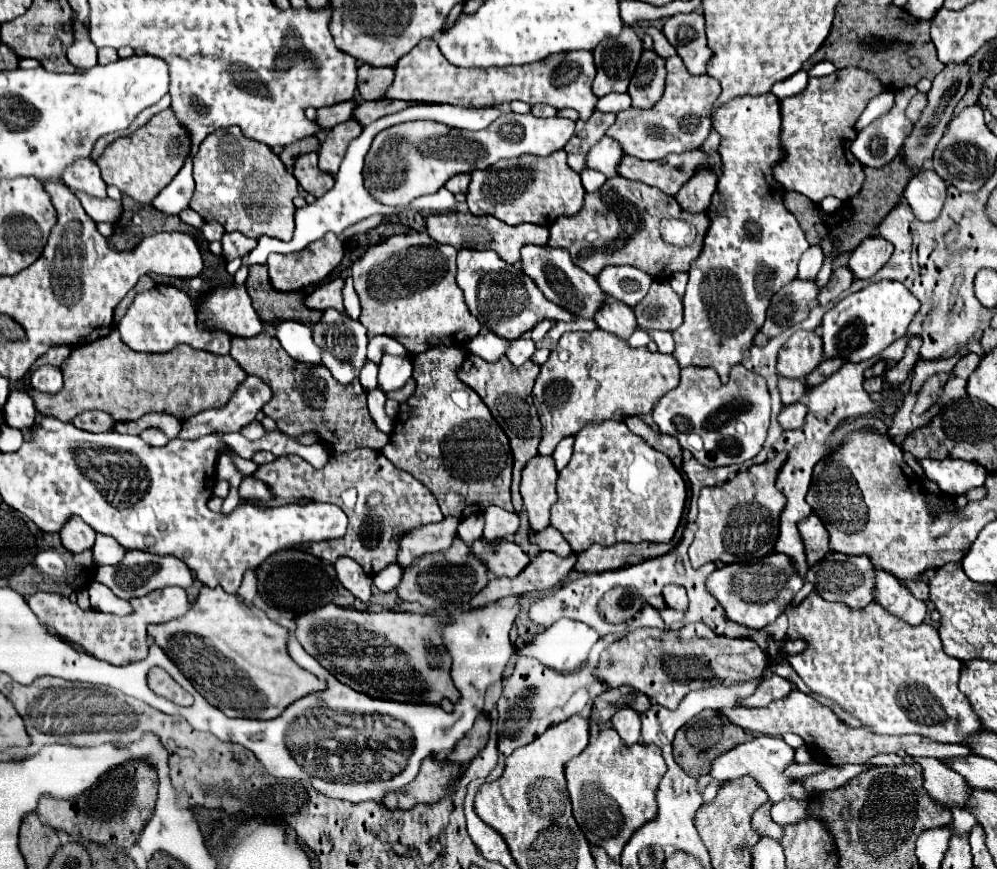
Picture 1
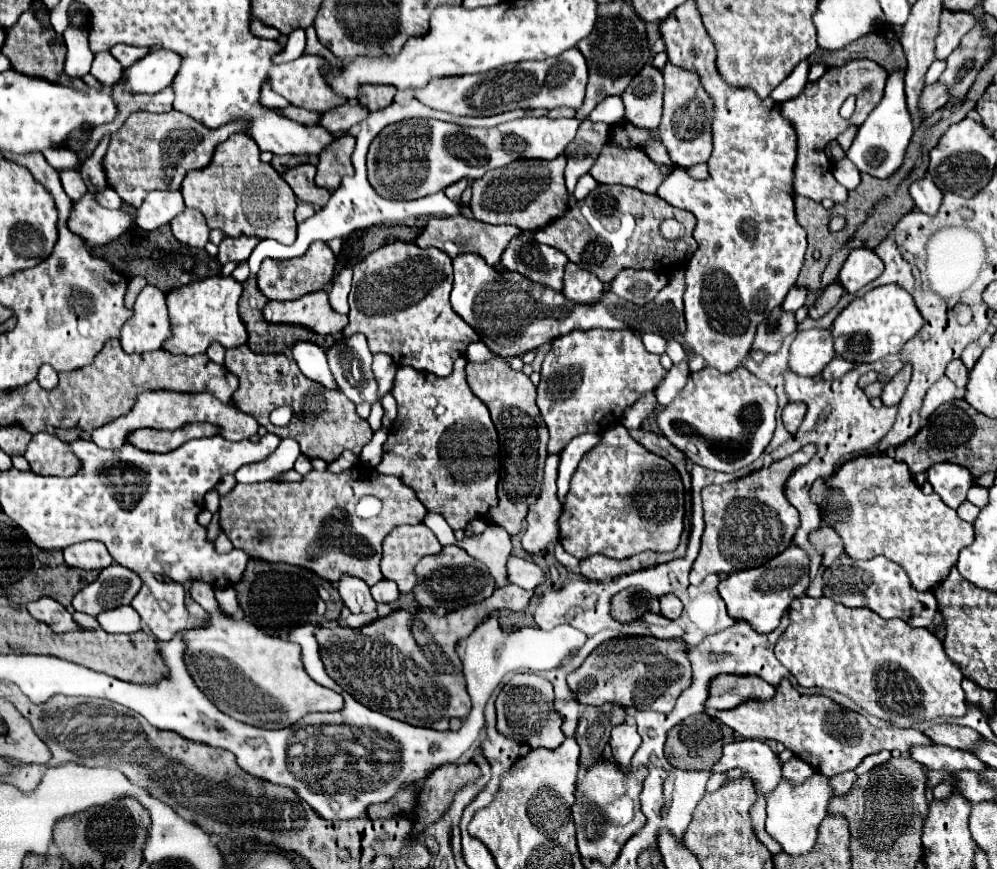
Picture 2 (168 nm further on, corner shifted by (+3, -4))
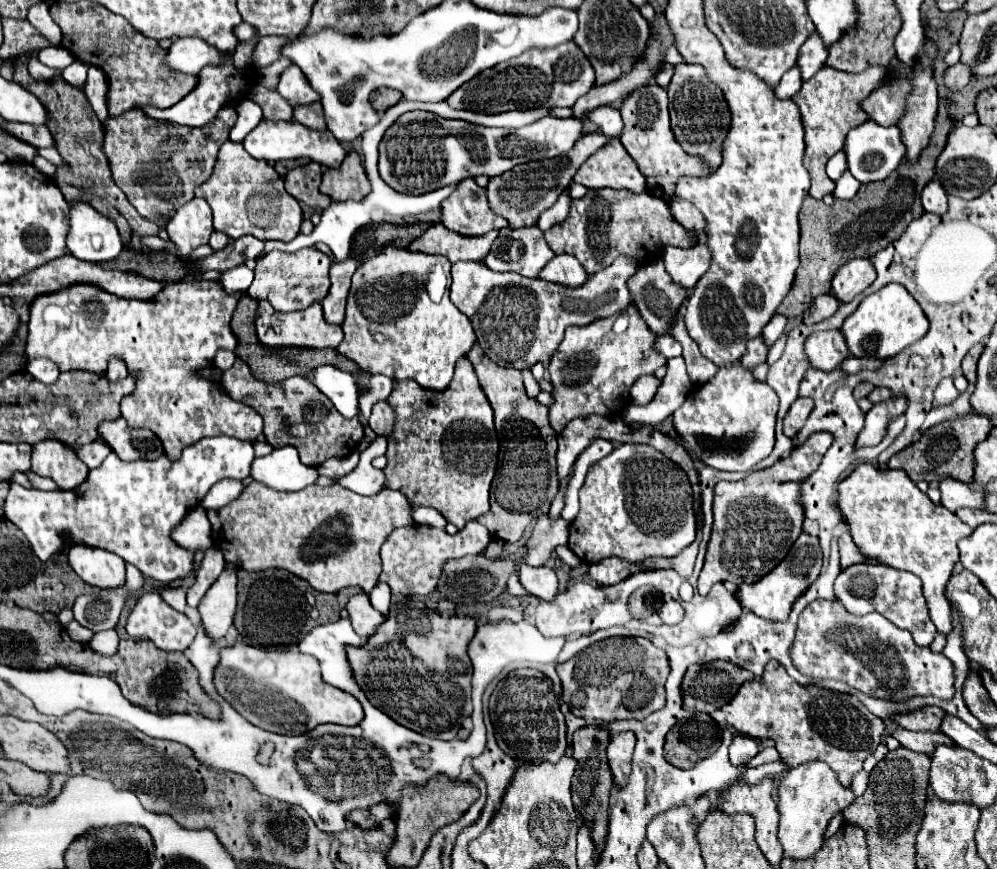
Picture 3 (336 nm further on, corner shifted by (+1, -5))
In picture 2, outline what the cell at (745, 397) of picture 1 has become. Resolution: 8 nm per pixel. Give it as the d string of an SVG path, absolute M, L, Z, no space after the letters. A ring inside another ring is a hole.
M742 365L732 373L706 367L688 377L686 387L656 415L656 421L666 439L690 461L714 471L732 473L748 467L764 453L776 429L776 409L774 389Z

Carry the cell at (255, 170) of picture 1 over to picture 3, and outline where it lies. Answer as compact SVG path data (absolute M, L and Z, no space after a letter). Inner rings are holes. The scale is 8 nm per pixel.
M226 140L218 152L218 160L212 176L206 184L196 188L198 198L204 198L214 212L214 230L240 238L252 234L260 240L282 240L290 242L298 236L302 224L300 204L284 190L284 182L278 172L266 162L252 158L242 142Z

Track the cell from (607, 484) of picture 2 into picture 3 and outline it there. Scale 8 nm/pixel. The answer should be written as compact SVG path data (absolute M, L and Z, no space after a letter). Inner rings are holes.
M622 444L590 466L580 488L580 512L570 526L568 548L584 564L608 556L642 562L650 556L676 556L694 536L692 488L682 468L652 446Z

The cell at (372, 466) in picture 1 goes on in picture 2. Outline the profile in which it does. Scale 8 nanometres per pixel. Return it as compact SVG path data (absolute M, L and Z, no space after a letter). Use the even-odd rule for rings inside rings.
M356 467L346 473L334 475L330 471L310 471L304 475L302 483L254 483L236 487L222 497L220 501L220 527L226 537L232 541L236 549L242 549L250 555L250 559L260 559L268 563L288 563L296 567L304 567L314 571L318 577L336 583L342 575L358 577L366 581L366 585L374 585L382 579L380 573L380 555L382 555L382 539L398 525L418 525L422 523L426 509L416 499L412 489L404 487L394 477L378 475L374 469ZM364 495L374 495L382 501L382 511L378 517L360 519L354 511L356 503Z

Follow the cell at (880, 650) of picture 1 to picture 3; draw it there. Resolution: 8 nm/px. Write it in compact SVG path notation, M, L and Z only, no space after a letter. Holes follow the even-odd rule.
M814 600L802 610L794 644L790 646L790 658L804 676L840 680L874 698L954 698L954 664L942 652L914 644L910 632L894 626L878 612L854 616L838 600Z

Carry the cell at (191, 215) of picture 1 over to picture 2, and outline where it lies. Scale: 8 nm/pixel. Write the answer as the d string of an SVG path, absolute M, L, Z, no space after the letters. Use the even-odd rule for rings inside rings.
M186 207L182 213L178 213L172 221L170 221L170 229L172 235L180 241L186 243L190 247L198 247L202 249L208 243L208 225L204 215L198 209Z

